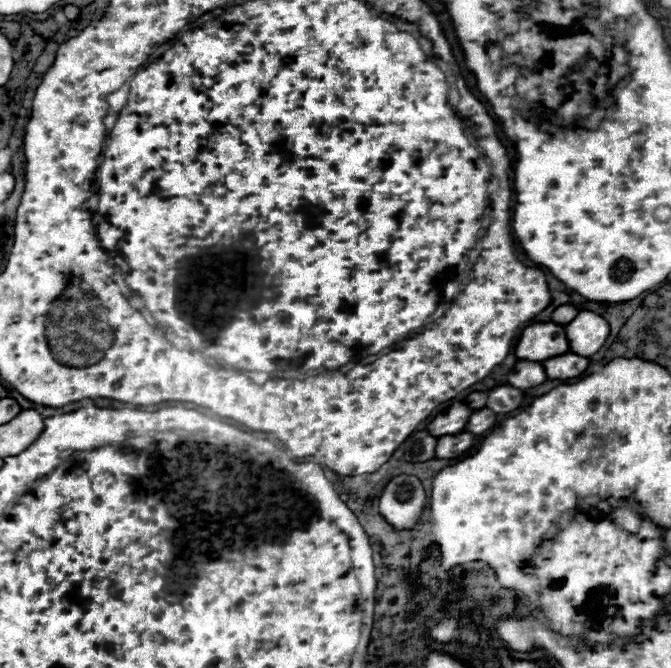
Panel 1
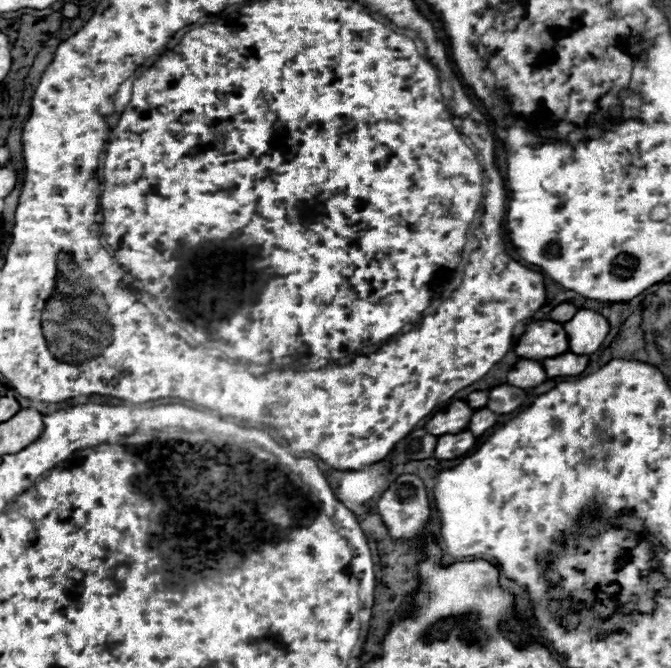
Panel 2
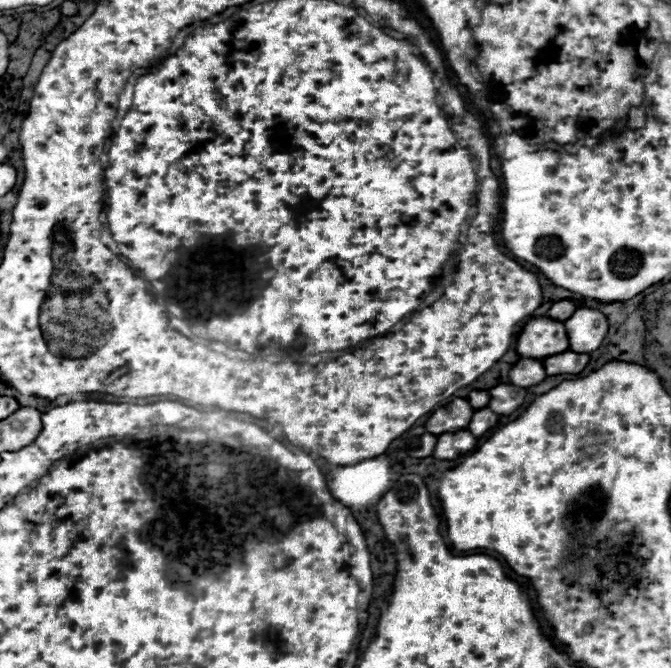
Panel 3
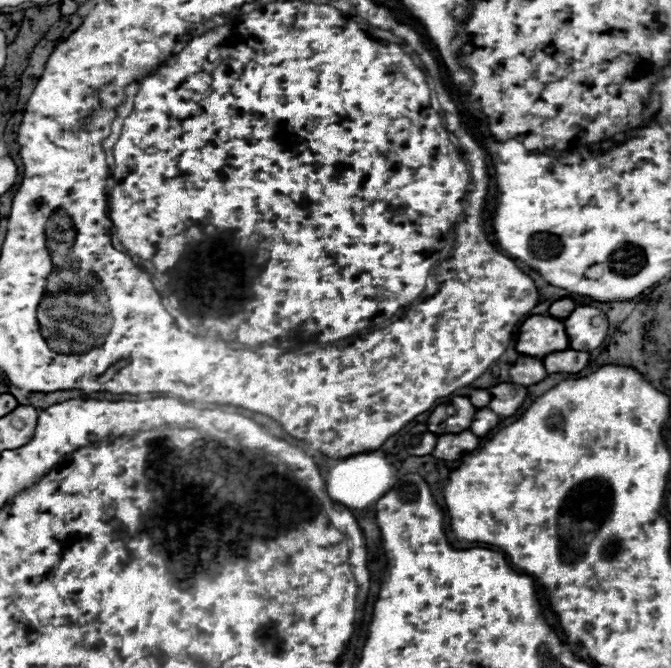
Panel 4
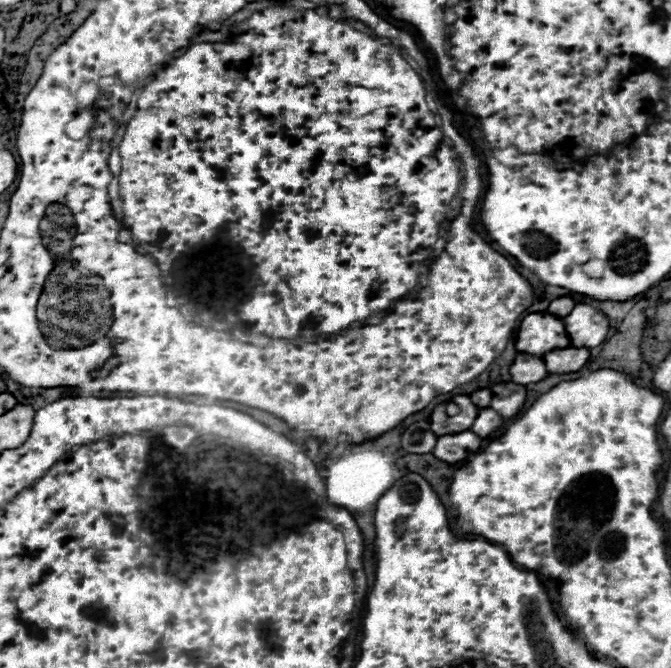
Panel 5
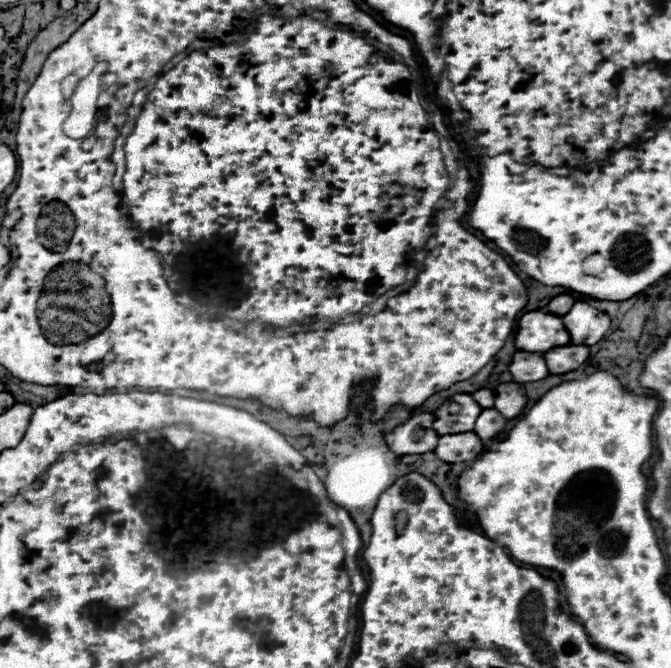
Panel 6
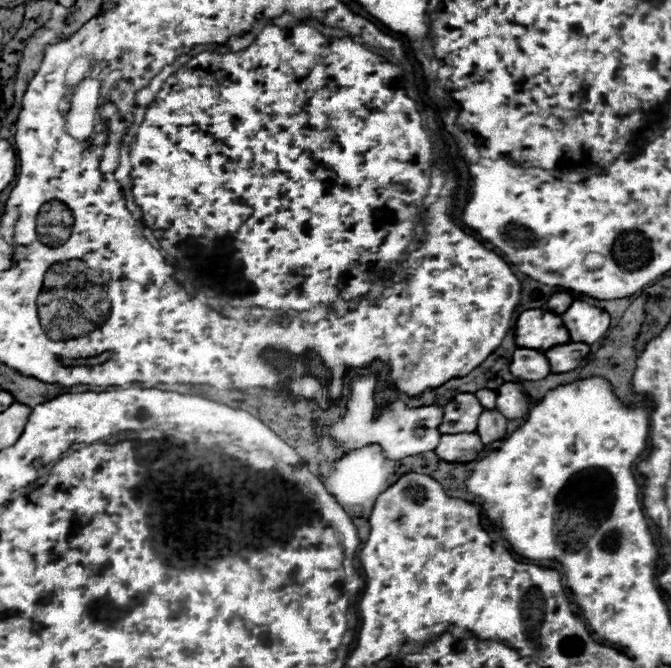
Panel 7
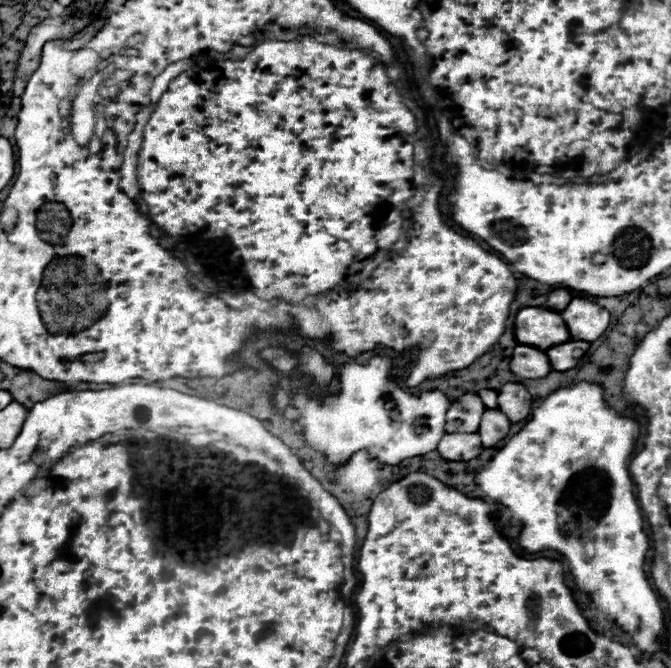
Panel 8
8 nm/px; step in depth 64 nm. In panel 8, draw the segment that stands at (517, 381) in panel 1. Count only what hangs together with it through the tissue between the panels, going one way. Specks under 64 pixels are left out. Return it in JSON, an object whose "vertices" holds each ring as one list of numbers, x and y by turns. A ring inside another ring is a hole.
{"vertices":[[518,344,510,360,510,370,520,378,536,380,536,378,544,378,552,368,550,368,548,356,542,350]]}

